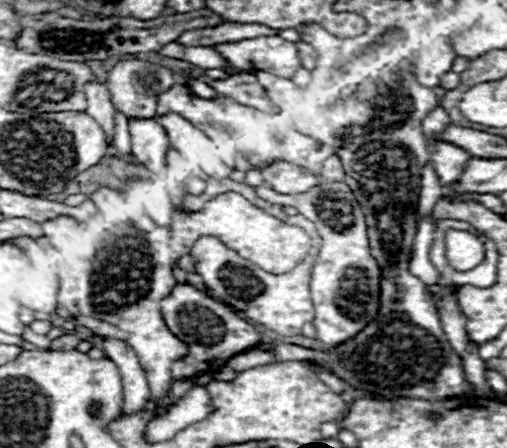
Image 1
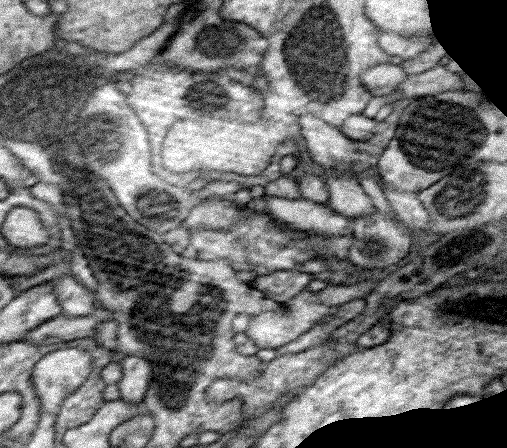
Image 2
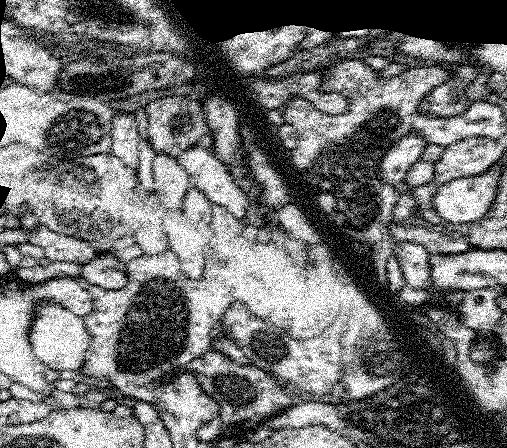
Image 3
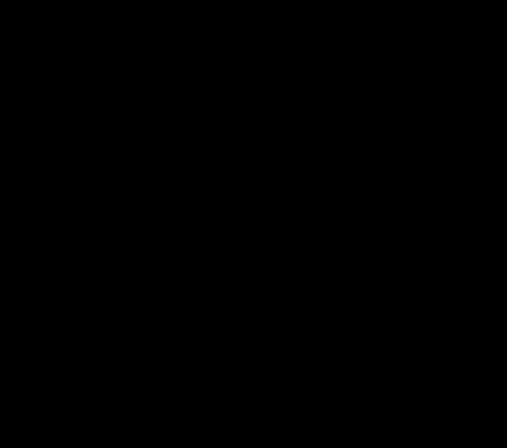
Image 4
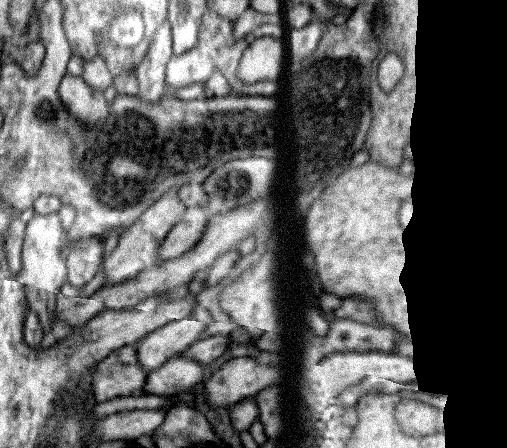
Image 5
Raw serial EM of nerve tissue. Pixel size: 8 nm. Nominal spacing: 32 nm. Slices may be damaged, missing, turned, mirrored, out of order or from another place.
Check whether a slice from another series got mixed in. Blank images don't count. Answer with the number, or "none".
none

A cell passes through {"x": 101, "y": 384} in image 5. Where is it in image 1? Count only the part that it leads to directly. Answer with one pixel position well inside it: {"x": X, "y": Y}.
{"x": 135, "y": 85}

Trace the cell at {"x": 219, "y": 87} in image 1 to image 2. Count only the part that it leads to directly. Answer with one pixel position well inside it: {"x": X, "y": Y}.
{"x": 281, "y": 285}

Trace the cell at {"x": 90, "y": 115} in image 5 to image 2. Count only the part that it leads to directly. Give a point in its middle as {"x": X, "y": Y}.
{"x": 136, "y": 370}

